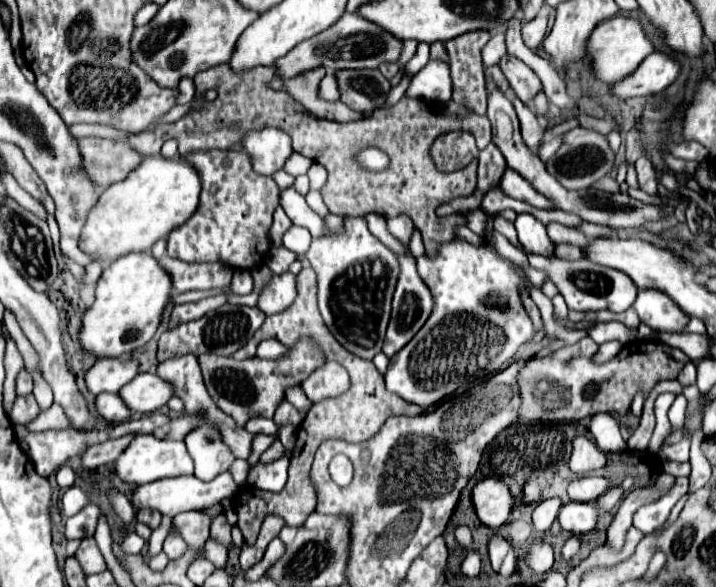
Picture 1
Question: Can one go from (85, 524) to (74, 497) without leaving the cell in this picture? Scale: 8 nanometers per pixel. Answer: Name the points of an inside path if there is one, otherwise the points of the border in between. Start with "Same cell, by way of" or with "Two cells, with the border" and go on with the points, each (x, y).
Two cells, with the border (66, 522), (70, 517), (73, 517), (74, 515), (79, 513), (87, 504), (89, 504), (89, 502), (93, 502)

